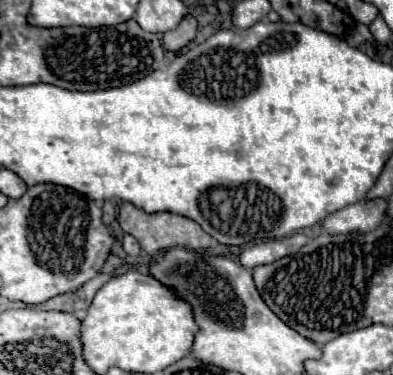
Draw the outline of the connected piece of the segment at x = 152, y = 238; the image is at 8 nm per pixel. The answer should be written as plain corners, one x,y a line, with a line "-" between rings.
123,202
121,208
119,208
119,224
123,230
127,230
127,234
135,236
141,244
141,248
147,252
147,254
157,254
159,250
165,250
165,248
171,248
173,246
181,246
181,248
191,248
191,250
201,250
201,248
209,248
213,238
203,232
203,228
181,216
181,214
173,214
173,212
155,212
155,214
147,214
139,208
135,208
133,204
129,202

